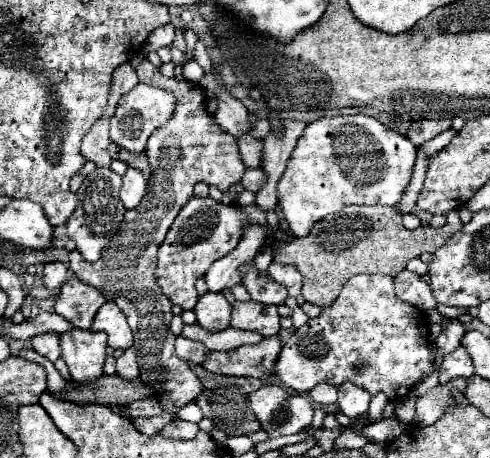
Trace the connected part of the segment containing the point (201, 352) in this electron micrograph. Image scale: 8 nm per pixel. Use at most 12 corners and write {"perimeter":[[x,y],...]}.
{"perimeter":[[184,336],[176,338],[176,354],[202,366],[210,350]]}

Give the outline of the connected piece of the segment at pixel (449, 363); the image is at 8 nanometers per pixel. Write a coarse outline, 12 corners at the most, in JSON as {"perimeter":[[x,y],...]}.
{"perimeter":[[464,346],[450,352],[440,368],[440,382],[472,376],[474,364]]}

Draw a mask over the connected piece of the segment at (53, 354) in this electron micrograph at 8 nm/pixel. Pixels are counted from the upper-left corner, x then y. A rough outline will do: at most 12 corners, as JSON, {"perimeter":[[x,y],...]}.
{"perimeter":[[54,332],[32,338],[32,348],[56,362],[60,338]]}

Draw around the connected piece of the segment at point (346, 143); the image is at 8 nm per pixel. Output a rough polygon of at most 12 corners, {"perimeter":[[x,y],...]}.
{"perimeter":[[364,116],[308,124],[278,182],[294,236],[396,206],[414,144]]}

